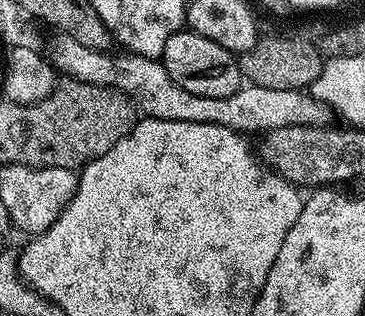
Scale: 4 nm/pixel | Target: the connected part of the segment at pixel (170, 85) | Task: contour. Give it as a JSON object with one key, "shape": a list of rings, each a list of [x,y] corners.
{"shape":[[[63,35],[55,39],[56,46],[52,49],[50,61],[65,78],[122,91],[144,117],[170,119],[174,123],[214,123],[245,135],[253,135],[254,132],[263,134],[278,127],[322,127],[333,124],[333,110],[323,100],[303,89],[278,91],[274,87],[244,83],[238,91],[234,91],[234,95],[194,95],[194,91],[178,87],[178,83],[170,79],[166,67],[159,60],[138,57],[127,51],[91,49]]]}

